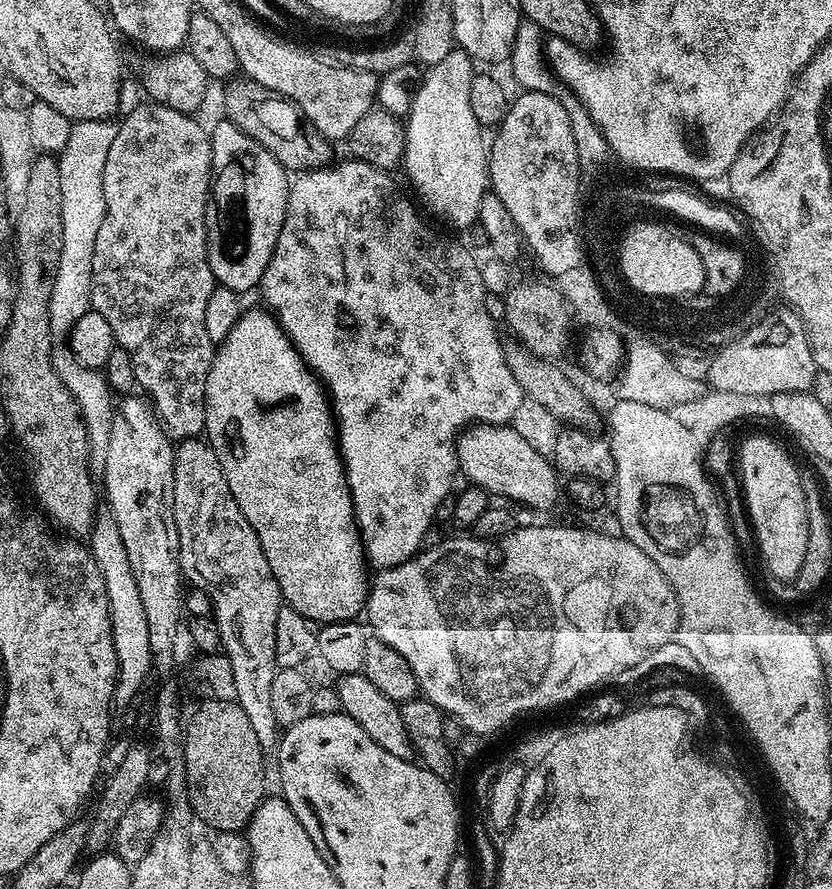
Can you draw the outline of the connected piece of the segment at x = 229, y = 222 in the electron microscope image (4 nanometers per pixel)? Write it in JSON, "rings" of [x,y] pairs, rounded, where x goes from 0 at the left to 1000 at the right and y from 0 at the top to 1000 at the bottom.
{"rings":[[[264,133],[260,141],[254,141],[255,155],[255,210],[250,227],[250,289],[252,304],[261,321],[275,324],[290,331],[306,325],[315,308],[329,286],[334,263],[339,259],[341,237],[346,231],[349,198],[344,190],[316,166],[300,151],[296,151],[273,133]]]}

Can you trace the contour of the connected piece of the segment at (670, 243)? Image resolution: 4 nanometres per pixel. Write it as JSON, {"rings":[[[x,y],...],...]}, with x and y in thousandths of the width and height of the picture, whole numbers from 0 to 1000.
{"rings":[[[797,251],[790,255],[768,254],[750,274],[750,307],[774,328],[826,328],[837,333],[846,326],[844,294],[821,265],[811,265]]]}

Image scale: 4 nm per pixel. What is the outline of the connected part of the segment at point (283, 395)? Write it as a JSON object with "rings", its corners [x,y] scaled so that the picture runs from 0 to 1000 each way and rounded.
{"rings":[[[294,350],[273,381],[258,393],[255,411],[248,425],[248,443],[245,444],[248,498],[257,506],[267,524],[267,533],[272,533],[272,542],[276,542],[276,556],[281,556],[281,565],[286,565],[286,574],[296,578],[296,587],[305,592],[310,601],[310,610],[315,610],[320,632],[325,632],[325,641],[337,660],[340,678],[345,683],[358,686],[358,691],[379,697],[381,703],[422,697],[434,692],[445,657],[440,648],[438,652],[438,639],[440,640],[438,613],[433,610],[433,595],[428,592],[428,579],[423,576],[423,561],[418,559],[418,546],[413,542],[413,524],[409,520],[406,495],[401,489],[401,472],[397,467],[397,454],[381,424],[373,417],[365,404],[358,399],[356,390],[333,364],[331,357],[321,350],[311,350]]]}

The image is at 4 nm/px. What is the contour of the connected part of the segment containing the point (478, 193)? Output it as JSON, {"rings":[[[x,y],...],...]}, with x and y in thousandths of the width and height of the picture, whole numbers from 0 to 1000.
{"rings":[[[543,56],[526,71],[518,73],[511,81],[512,85],[507,90],[507,94],[504,97],[501,103],[496,105],[494,109],[493,123],[489,126],[486,137],[486,156],[483,159],[483,187],[486,192],[488,191],[492,202],[495,205],[501,218],[505,220],[504,228],[508,229],[524,243],[536,247],[538,251],[550,255],[560,256],[565,253],[567,255],[576,249],[578,227],[582,222],[582,217],[587,214],[588,195],[585,188],[587,169],[584,165],[584,157],[582,160],[579,150],[582,150],[581,143],[572,135],[566,123],[566,116],[564,111],[565,92],[570,84],[569,69],[553,56]]]}

